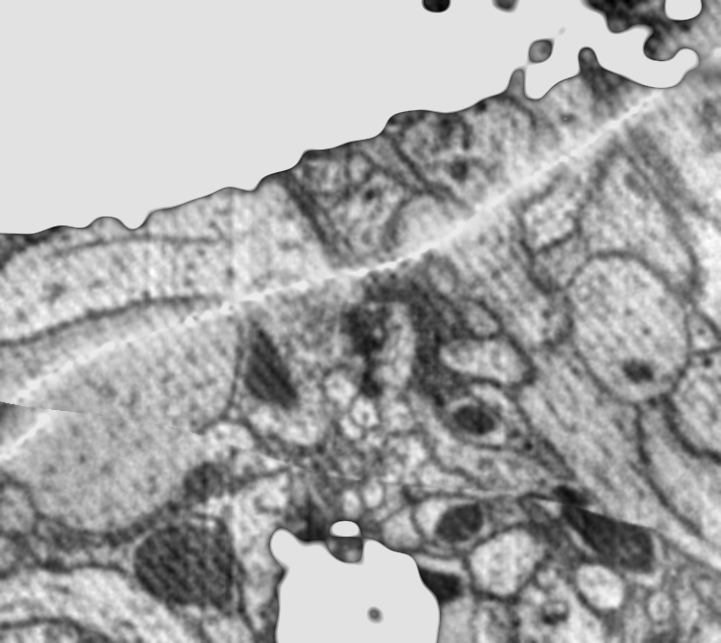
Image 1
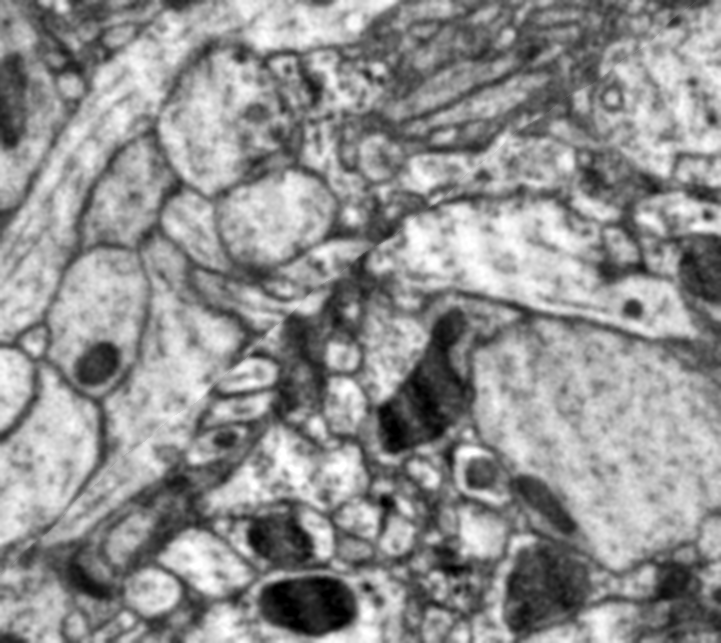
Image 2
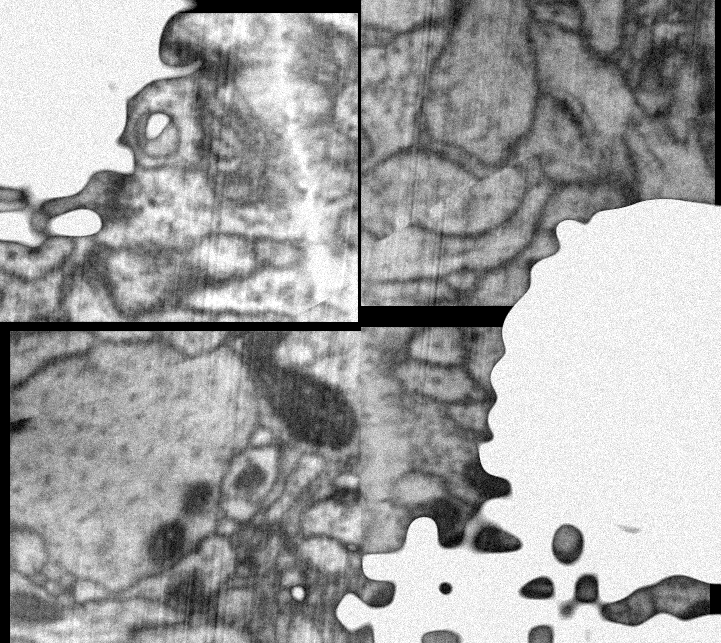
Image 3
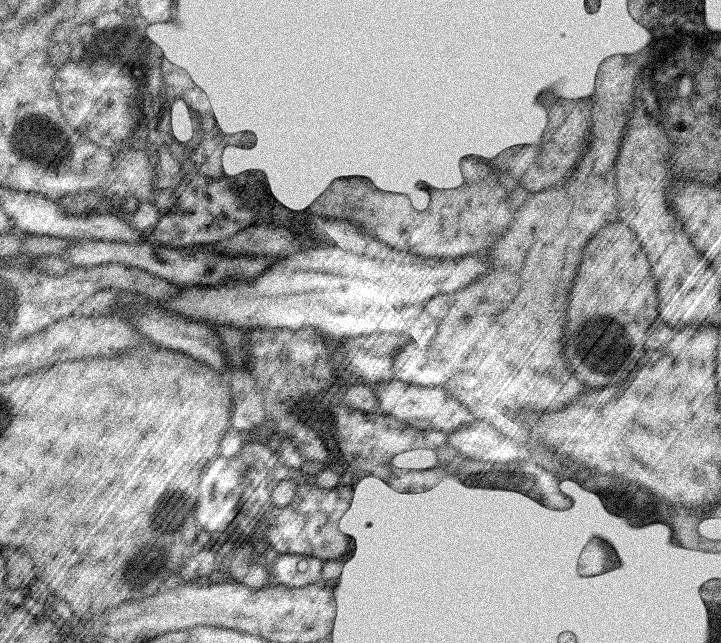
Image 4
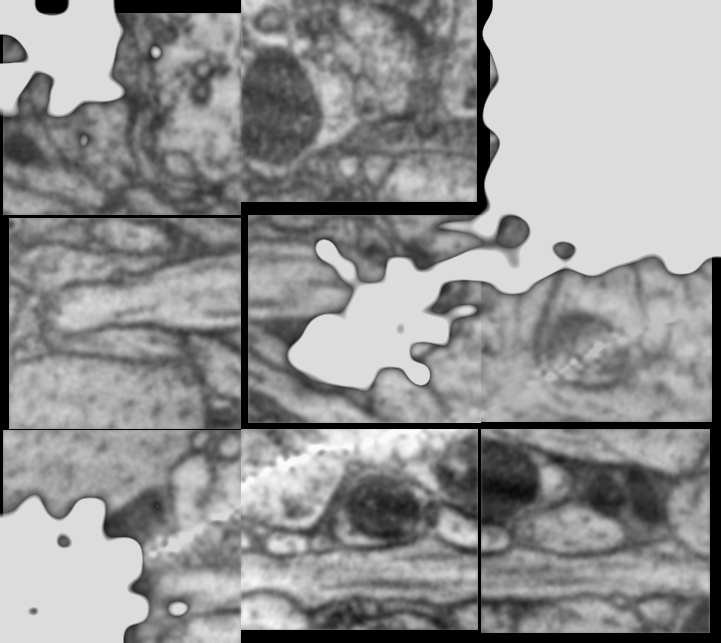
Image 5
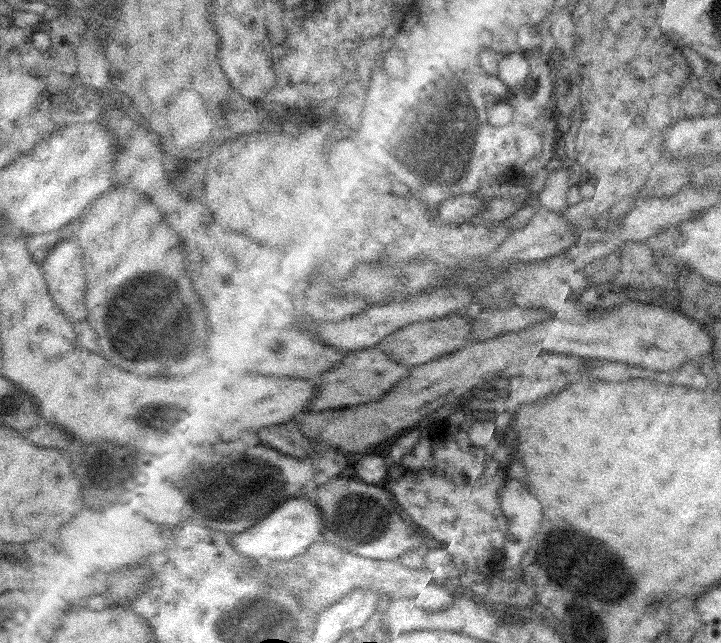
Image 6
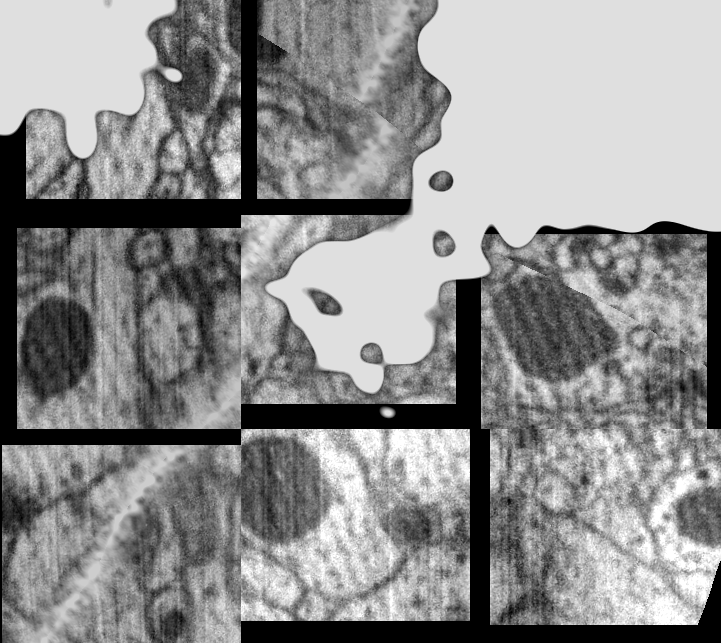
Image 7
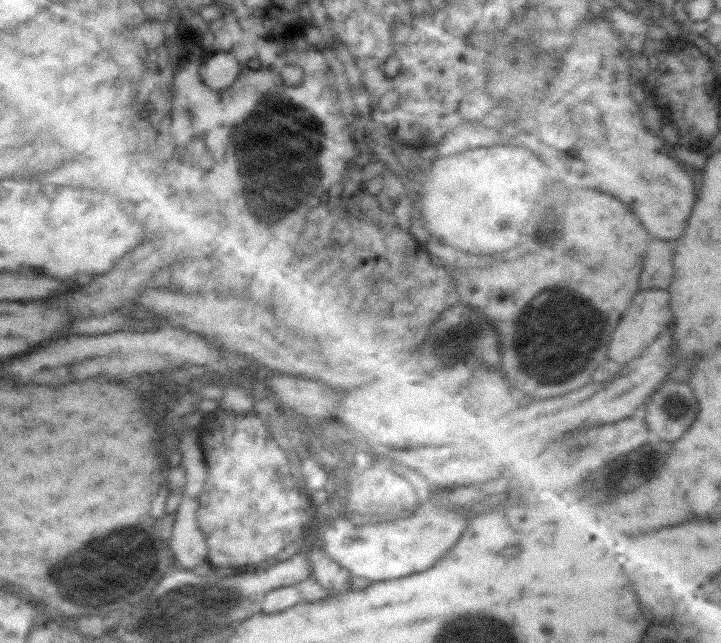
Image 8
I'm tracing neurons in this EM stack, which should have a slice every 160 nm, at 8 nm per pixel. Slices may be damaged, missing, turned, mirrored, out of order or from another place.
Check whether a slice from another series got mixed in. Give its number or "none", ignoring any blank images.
none

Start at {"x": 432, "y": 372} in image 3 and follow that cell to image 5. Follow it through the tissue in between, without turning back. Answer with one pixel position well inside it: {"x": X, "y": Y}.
{"x": 393, "y": 392}

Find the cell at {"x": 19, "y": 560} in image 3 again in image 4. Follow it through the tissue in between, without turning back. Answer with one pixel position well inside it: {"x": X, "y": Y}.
{"x": 20, "y": 569}

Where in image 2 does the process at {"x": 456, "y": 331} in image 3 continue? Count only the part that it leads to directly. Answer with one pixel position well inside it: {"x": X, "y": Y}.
{"x": 239, "y": 375}

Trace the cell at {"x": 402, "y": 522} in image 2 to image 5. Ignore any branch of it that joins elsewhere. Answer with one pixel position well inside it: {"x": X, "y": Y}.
{"x": 278, "y": 545}

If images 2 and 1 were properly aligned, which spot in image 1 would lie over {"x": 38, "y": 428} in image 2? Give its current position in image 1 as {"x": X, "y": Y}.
{"x": 686, "y": 430}

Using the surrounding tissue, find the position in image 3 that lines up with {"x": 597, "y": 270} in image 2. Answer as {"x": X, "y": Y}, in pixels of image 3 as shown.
{"x": 92, "y": 288}

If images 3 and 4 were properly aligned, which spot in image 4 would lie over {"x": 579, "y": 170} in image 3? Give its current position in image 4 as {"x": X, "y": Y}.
{"x": 560, "y": 189}

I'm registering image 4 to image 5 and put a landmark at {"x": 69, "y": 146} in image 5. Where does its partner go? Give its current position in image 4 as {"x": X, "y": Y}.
{"x": 86, "y": 144}

